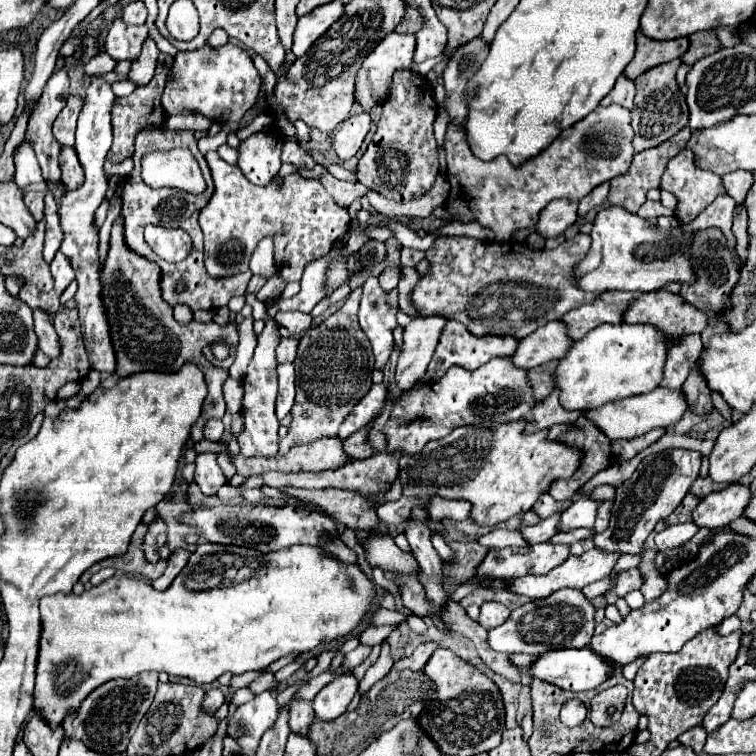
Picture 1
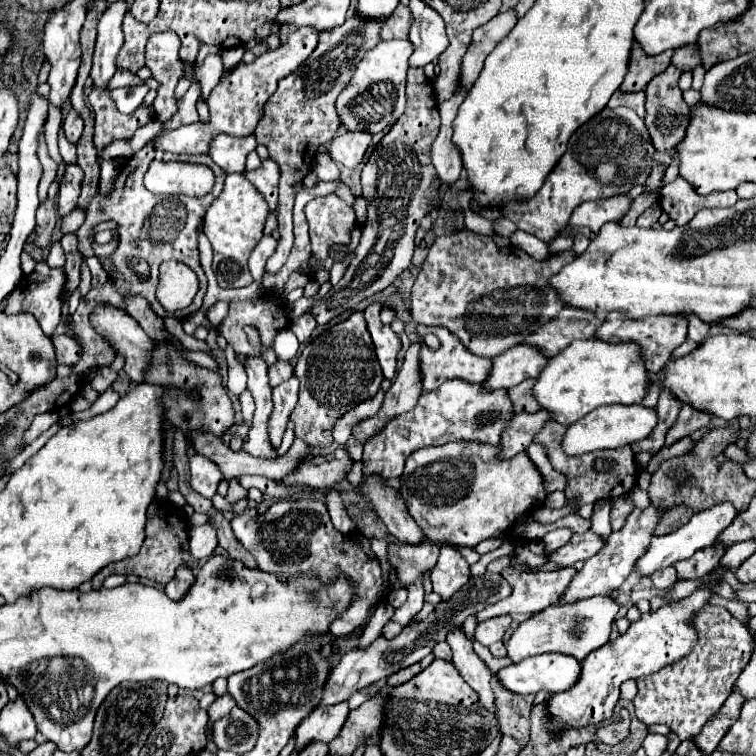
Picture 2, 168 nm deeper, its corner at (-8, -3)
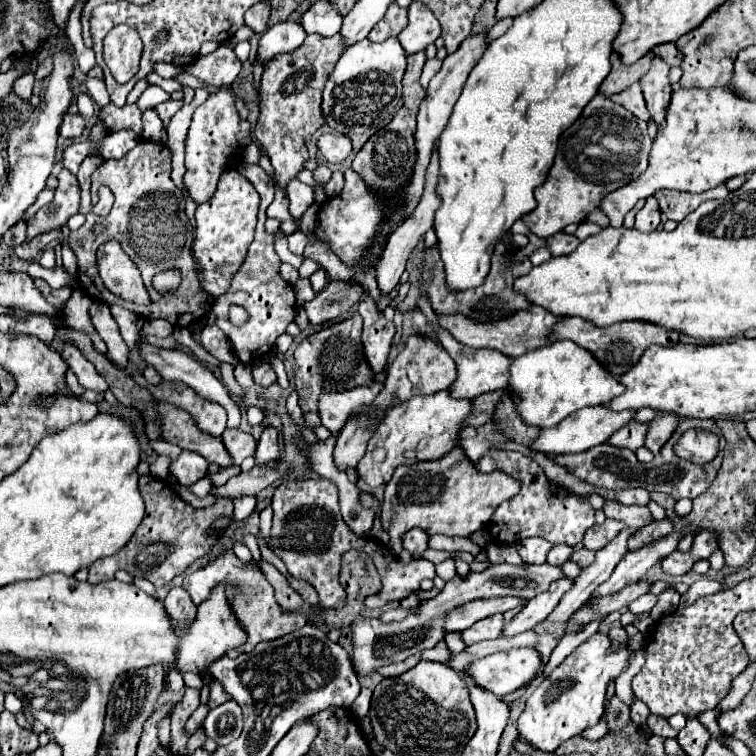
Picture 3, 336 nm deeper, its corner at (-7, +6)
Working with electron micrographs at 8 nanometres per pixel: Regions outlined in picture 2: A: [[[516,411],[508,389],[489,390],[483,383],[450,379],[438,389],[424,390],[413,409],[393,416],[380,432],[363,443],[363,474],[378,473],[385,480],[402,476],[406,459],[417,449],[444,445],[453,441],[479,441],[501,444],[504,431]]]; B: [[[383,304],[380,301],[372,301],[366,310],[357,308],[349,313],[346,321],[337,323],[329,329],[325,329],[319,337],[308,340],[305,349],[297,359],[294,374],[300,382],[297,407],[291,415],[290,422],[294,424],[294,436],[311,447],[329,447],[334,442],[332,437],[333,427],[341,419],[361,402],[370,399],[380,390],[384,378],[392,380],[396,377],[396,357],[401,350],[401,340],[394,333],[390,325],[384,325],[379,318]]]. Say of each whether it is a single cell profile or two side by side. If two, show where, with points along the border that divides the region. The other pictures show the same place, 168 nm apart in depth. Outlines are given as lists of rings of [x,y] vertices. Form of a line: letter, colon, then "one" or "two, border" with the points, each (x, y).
A: one
B: two, border (363, 310), (366, 329), (372, 340), (375, 356), (384, 377)

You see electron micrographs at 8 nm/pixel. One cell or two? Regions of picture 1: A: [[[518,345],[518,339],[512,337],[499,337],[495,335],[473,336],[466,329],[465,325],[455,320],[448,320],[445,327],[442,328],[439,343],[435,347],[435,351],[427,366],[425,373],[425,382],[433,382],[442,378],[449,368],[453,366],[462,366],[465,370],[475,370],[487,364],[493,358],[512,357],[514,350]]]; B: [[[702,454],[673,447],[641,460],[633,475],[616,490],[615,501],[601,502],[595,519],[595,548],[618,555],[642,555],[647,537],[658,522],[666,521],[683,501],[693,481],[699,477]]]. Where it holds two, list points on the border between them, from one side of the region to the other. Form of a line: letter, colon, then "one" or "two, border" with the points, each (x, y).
A: one
B: two, border (614, 502), (611, 505), (609, 521), (606, 527), (601, 531), (595, 531)

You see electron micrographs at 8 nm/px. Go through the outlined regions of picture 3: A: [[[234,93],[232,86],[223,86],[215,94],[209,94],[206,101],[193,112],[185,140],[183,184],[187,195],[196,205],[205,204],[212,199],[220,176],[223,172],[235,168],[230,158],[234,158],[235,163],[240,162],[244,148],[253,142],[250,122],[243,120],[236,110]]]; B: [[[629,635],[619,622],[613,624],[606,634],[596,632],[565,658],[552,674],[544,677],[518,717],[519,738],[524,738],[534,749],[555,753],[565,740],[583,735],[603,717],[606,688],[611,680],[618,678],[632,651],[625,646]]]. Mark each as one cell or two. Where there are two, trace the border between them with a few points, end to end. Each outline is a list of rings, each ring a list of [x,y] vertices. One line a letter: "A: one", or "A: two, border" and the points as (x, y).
A: one
B: two, border (607, 634), (610, 640), (609, 649), (611, 651), (621, 645), (624, 646)

